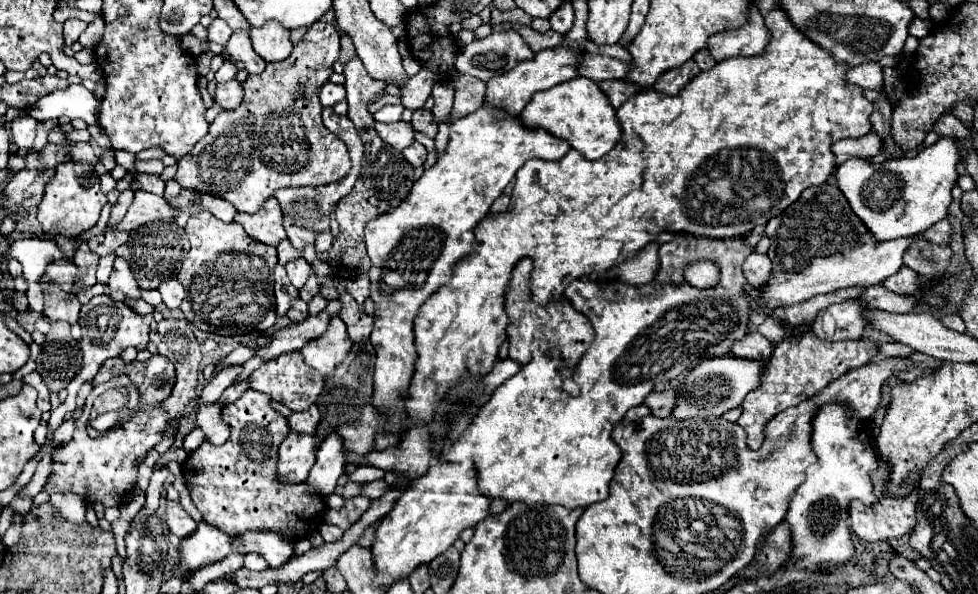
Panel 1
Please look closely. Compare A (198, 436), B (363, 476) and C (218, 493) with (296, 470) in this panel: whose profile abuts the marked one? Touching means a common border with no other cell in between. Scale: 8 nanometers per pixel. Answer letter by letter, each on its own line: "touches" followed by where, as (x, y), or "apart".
A: apart
B: apart
C: touches (277, 465)

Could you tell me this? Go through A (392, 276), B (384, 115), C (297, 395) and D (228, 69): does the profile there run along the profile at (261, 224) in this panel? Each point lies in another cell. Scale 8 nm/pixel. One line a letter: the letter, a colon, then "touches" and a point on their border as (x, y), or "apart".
A: apart
B: apart
C: apart
D: apart

